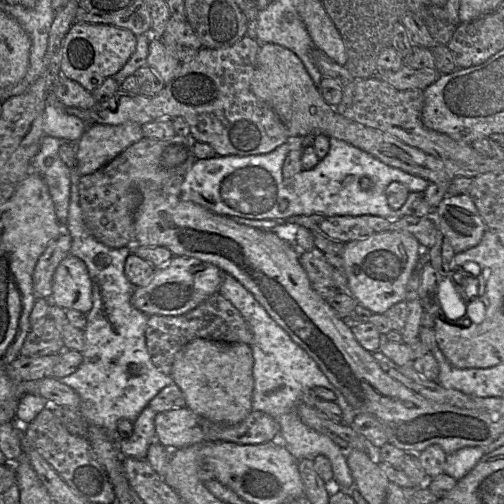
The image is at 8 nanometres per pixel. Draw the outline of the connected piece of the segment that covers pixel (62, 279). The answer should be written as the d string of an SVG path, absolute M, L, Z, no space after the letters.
M68 254L53 275L51 302L64 310L74 309L87 314L92 306L92 282L83 260Z

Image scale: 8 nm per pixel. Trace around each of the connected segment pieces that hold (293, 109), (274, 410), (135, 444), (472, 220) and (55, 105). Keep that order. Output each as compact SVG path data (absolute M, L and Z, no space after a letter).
M274 43L260 45L251 80L251 91L274 110L285 125L289 137L324 134L329 138L343 140L371 154L386 165L399 168L429 182L450 185L453 179L453 175L441 160L403 143L388 133L366 127L337 113L335 107L324 101L301 59L286 47Z
M224 273L219 293L229 300L241 313L253 333L250 345L254 365L254 388L252 393L252 410L262 411L274 418L280 425L279 442L295 457L296 460L312 459L318 455L326 456L332 465L334 480L342 488L341 491L357 490L347 463L347 453L336 445L329 437L316 432L302 422L297 406L302 394L317 386L327 388L334 393L334 401L342 410L342 423L352 426L355 410L347 402L342 393L335 388L317 363L297 345L290 336L269 316L266 310L242 284L232 275Z
M146 407L133 422L133 432L128 438L118 441L118 449L123 457L145 458L147 450L155 441L156 412Z
M448 194L431 217L438 230L449 240L455 253L478 245L487 230L468 194Z
M53 91L47 98L45 107L44 134L64 139L68 143L77 143L86 128L84 121L67 112L67 108L57 99Z

